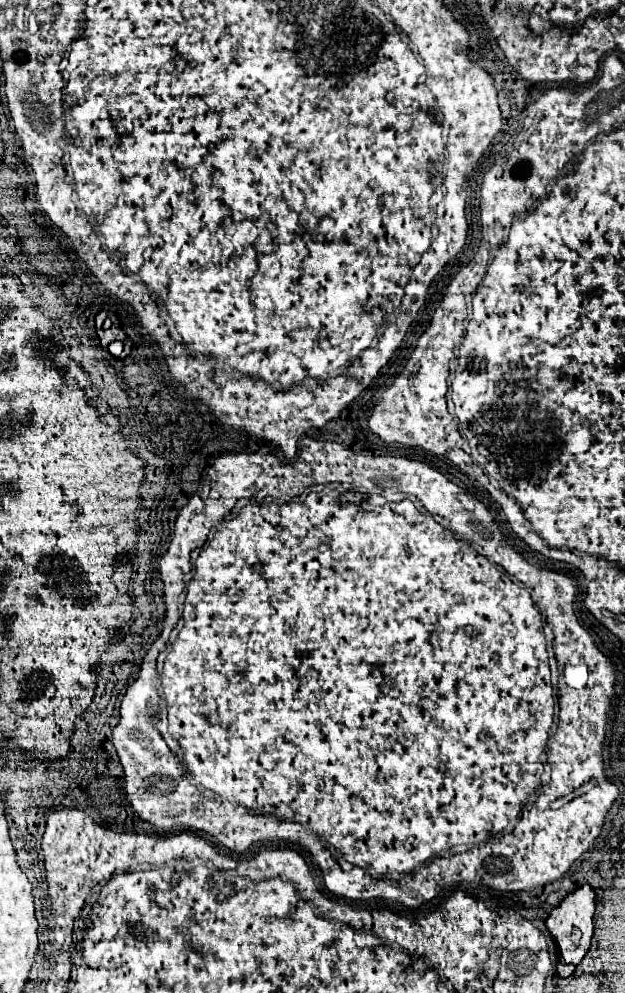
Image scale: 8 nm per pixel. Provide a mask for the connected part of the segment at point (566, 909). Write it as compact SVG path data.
M582 885L580 889L570 893L546 919L546 929L558 945L558 965L556 965L558 977L570 977L574 973L576 965L584 959L584 955L590 949L590 939L592 939L592 931L594 931L592 917L594 917L594 909L596 909L594 899L596 899L594 889L590 885Z

